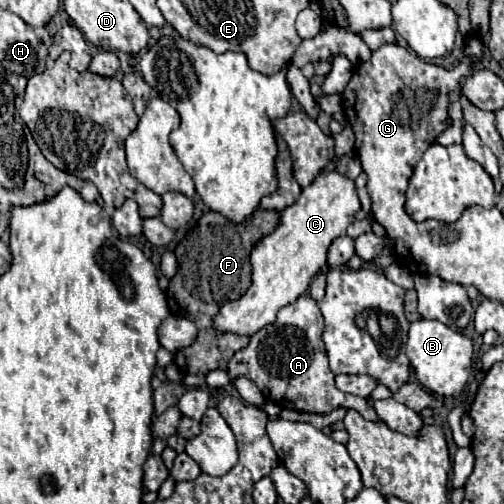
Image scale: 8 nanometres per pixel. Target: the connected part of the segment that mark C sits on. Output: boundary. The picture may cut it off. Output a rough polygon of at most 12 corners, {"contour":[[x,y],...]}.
{"contour":[[321,172],[251,252],[219,332],[251,336],[309,288],[361,202]]}

